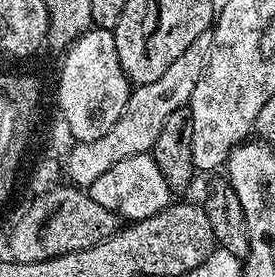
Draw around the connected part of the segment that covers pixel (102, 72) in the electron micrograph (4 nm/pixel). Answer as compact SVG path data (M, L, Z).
M92 28L83 33L62 54L63 66L57 69L59 87L58 116L63 116L76 142L101 139L105 131L121 119L133 88L117 57L115 34L109 29Z

